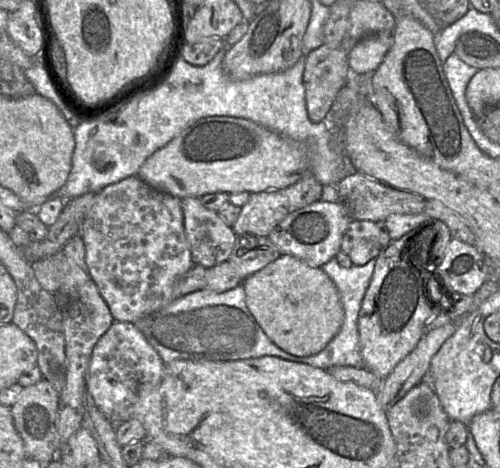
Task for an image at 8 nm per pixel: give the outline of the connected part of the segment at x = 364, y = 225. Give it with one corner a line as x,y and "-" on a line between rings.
351,220
342,237
340,251
349,256
352,264
363,266
376,259
381,250
375,222

